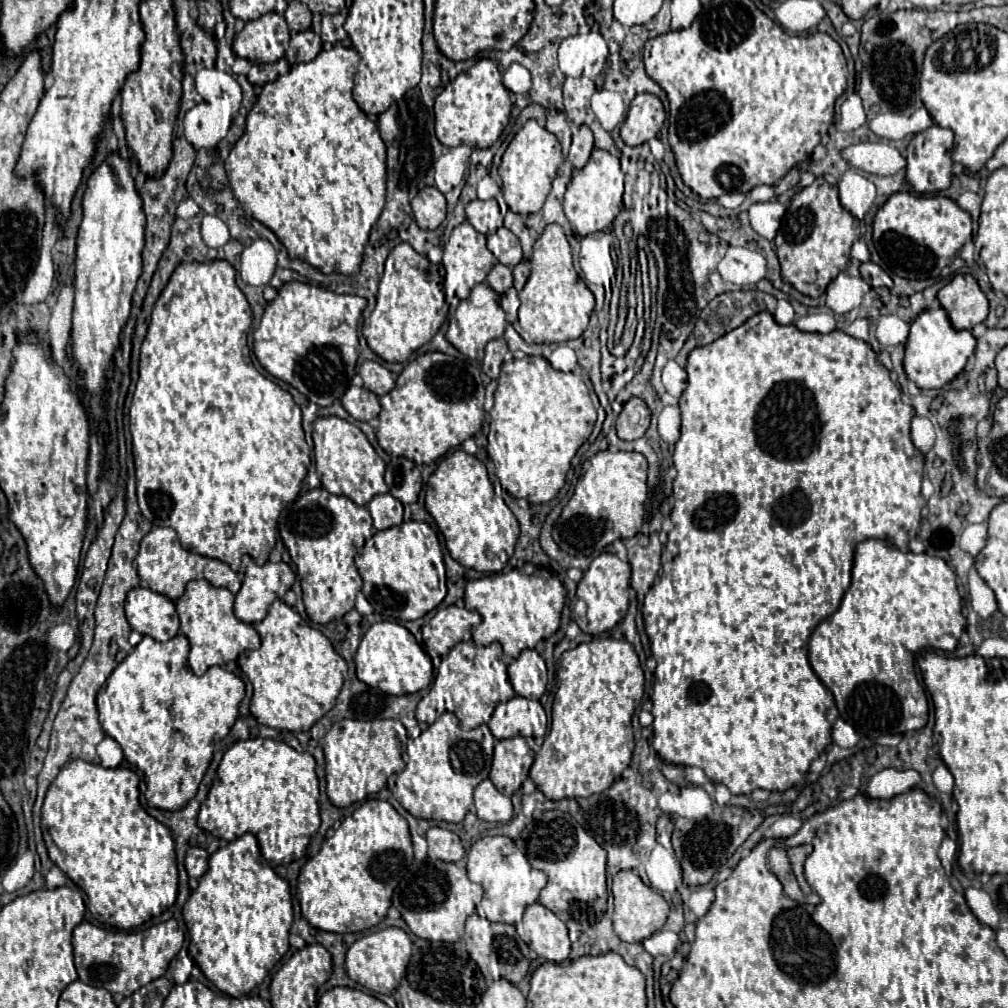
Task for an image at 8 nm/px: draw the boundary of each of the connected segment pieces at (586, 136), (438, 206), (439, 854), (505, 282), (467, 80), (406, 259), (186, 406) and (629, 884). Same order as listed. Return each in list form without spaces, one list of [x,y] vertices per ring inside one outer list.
[[[588,127],[576,129],[576,133],[572,135],[572,147],[570,147],[570,153],[568,153],[568,161],[572,163],[572,167],[582,169],[588,163],[592,149],[594,149],[592,131]]]
[[[424,187],[412,199],[412,211],[418,227],[438,229],[446,219],[446,199],[436,187]]]
[[[430,827],[426,839],[428,839],[430,861],[460,861],[464,857],[464,847],[460,843],[460,837],[448,829]]]
[[[496,263],[492,267],[492,271],[488,273],[488,285],[496,291],[496,293],[504,293],[506,289],[512,287],[512,269],[502,265],[502,263]]]
[[[480,59],[468,71],[460,73],[452,83],[448,83],[444,91],[436,97],[436,137],[446,147],[468,145],[474,149],[488,149],[498,141],[500,133],[508,125],[510,111],[512,99],[508,89],[502,85],[502,73],[498,65],[490,59]]]
[[[400,243],[390,251],[378,287],[376,309],[362,323],[362,335],[378,357],[388,363],[407,362],[418,347],[436,335],[448,315],[442,279],[440,265],[432,265],[424,255],[412,251],[408,243]]]
[[[216,259],[210,263],[180,263],[176,271],[172,273],[166,289],[162,291],[160,299],[154,305],[152,321],[146,333],[146,339],[142,343],[140,353],[140,379],[134,391],[132,407],[130,407],[130,433],[132,433],[132,445],[134,445],[134,463],[136,463],[136,489],[138,489],[138,503],[142,515],[154,525],[154,527],[172,527],[178,533],[178,539],[184,549],[190,553],[218,559],[228,563],[234,571],[240,569],[242,555],[250,555],[256,565],[264,565],[268,561],[268,555],[276,543],[278,535],[278,515],[280,511],[292,503],[302,487],[302,481],[306,477],[308,465],[310,465],[310,447],[306,445],[302,423],[300,423],[300,407],[294,403],[292,395],[284,389],[280,389],[274,381],[266,379],[262,373],[258,373],[250,361],[250,349],[248,349],[248,331],[252,325],[252,309],[244,297],[244,293],[238,289],[234,267],[224,261]]]
[[[620,871],[614,875],[612,895],[614,895],[614,931],[622,941],[626,943],[642,941],[652,933],[656,933],[658,929],[662,929],[662,925],[666,923],[670,905],[660,893],[644,885],[634,871]]]

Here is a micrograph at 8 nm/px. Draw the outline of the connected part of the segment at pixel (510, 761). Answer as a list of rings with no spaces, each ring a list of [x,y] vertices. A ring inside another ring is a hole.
[[[524,737],[500,739],[494,747],[494,761],[490,769],[490,781],[500,793],[510,797],[520,789],[522,781],[528,777],[528,769],[534,761],[532,749],[526,745]]]

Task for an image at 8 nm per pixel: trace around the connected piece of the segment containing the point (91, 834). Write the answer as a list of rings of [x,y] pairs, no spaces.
[[[74,759],[50,783],[42,805],[42,835],[50,859],[88,895],[92,917],[116,929],[138,927],[164,913],[178,893],[178,869],[174,839],[166,825],[150,817],[140,807],[138,775],[128,767],[104,769],[82,759]]]

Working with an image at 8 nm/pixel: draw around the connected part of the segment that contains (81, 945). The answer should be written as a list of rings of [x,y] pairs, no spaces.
[[[168,919],[160,925],[126,935],[82,921],[72,935],[76,971],[82,983],[110,991],[114,1003],[118,1005],[124,997],[132,995],[142,985],[148,985],[150,981],[162,977],[170,961],[178,955],[184,939],[184,931],[178,926],[176,919]]]

